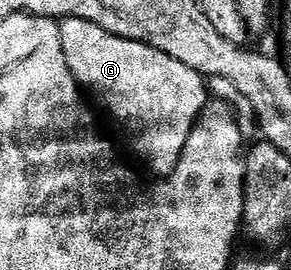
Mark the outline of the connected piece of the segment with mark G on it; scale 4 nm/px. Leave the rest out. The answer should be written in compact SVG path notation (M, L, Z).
M61 18L59 24L62 52L76 81L89 95L97 94L101 104L132 129L136 154L156 173L153 175L172 174L197 118L207 107L205 75L178 64L166 52L114 36L85 18Z

